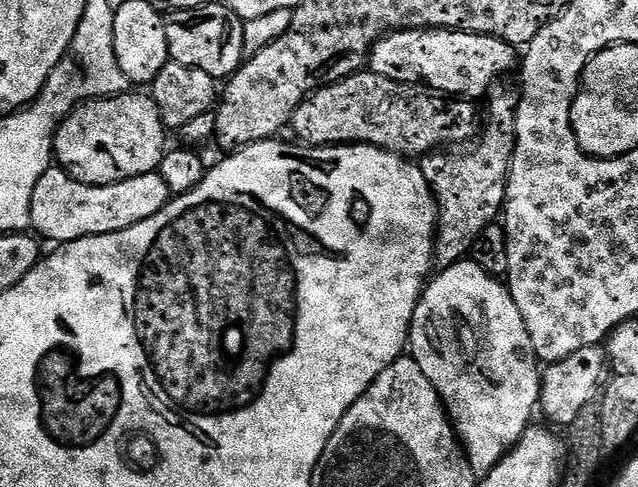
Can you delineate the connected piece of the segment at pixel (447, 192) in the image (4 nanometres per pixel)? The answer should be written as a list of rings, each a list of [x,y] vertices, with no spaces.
[[[495,91],[487,103],[487,130],[484,133],[482,130],[474,143],[450,151],[432,151],[418,162],[439,207],[434,264],[440,270],[464,260],[473,243],[477,243],[477,235],[481,235],[487,225],[494,225],[500,220],[507,204],[507,176],[511,174],[517,139],[519,93]]]

